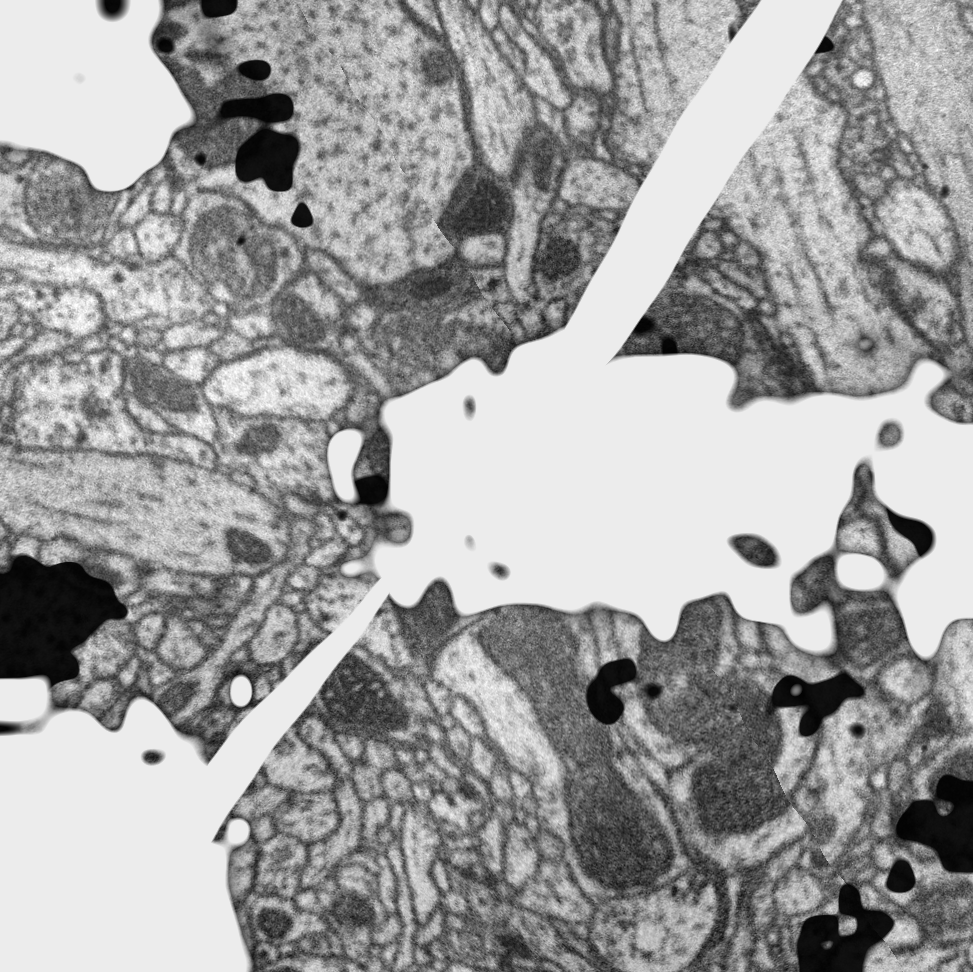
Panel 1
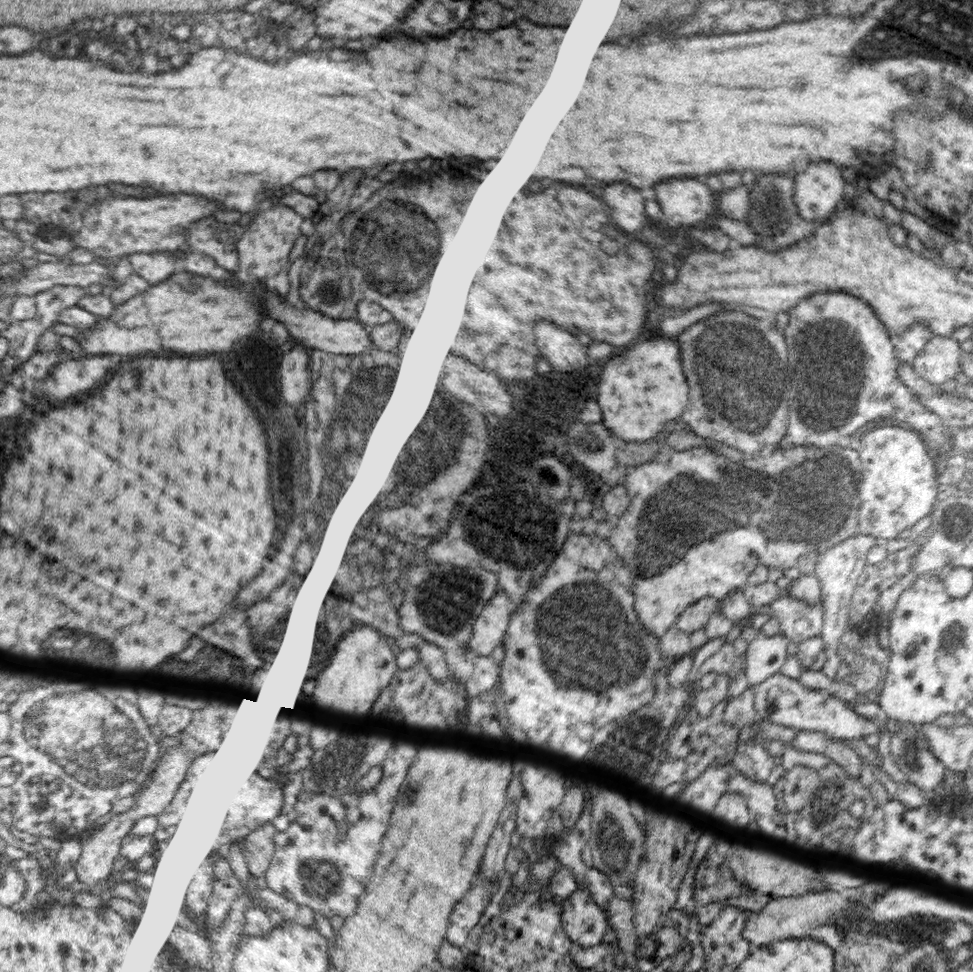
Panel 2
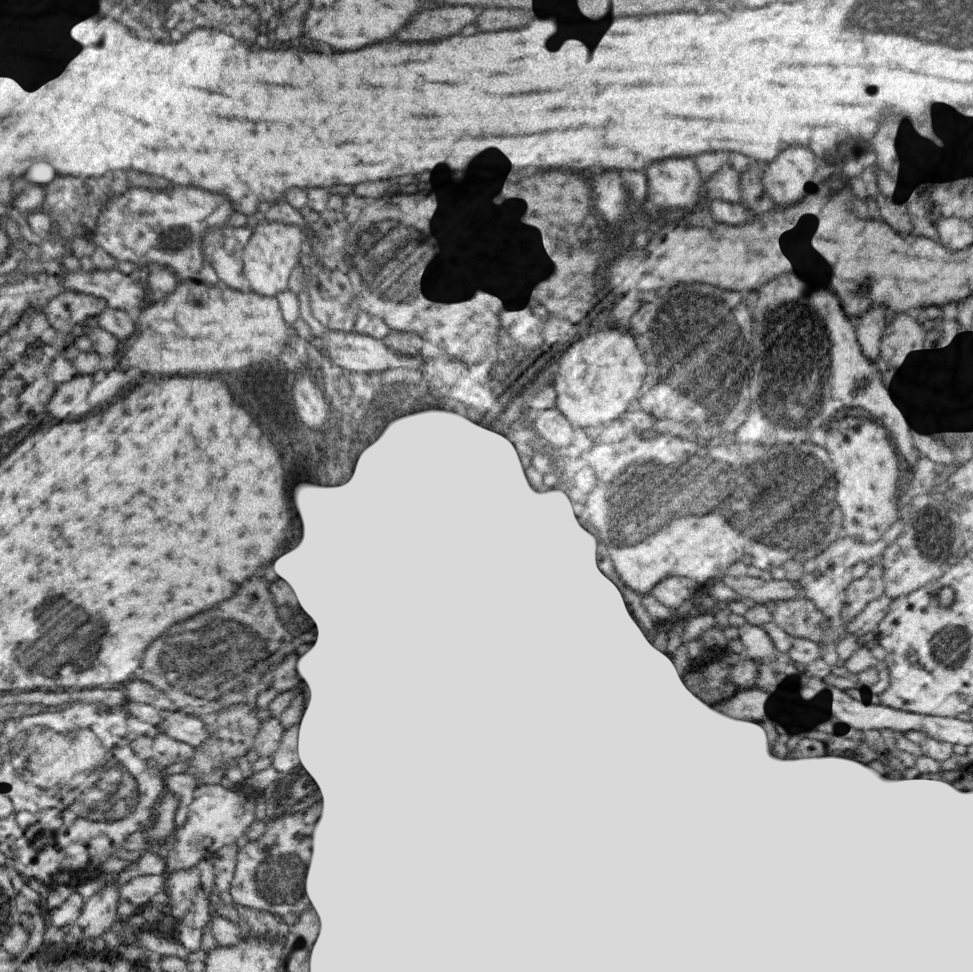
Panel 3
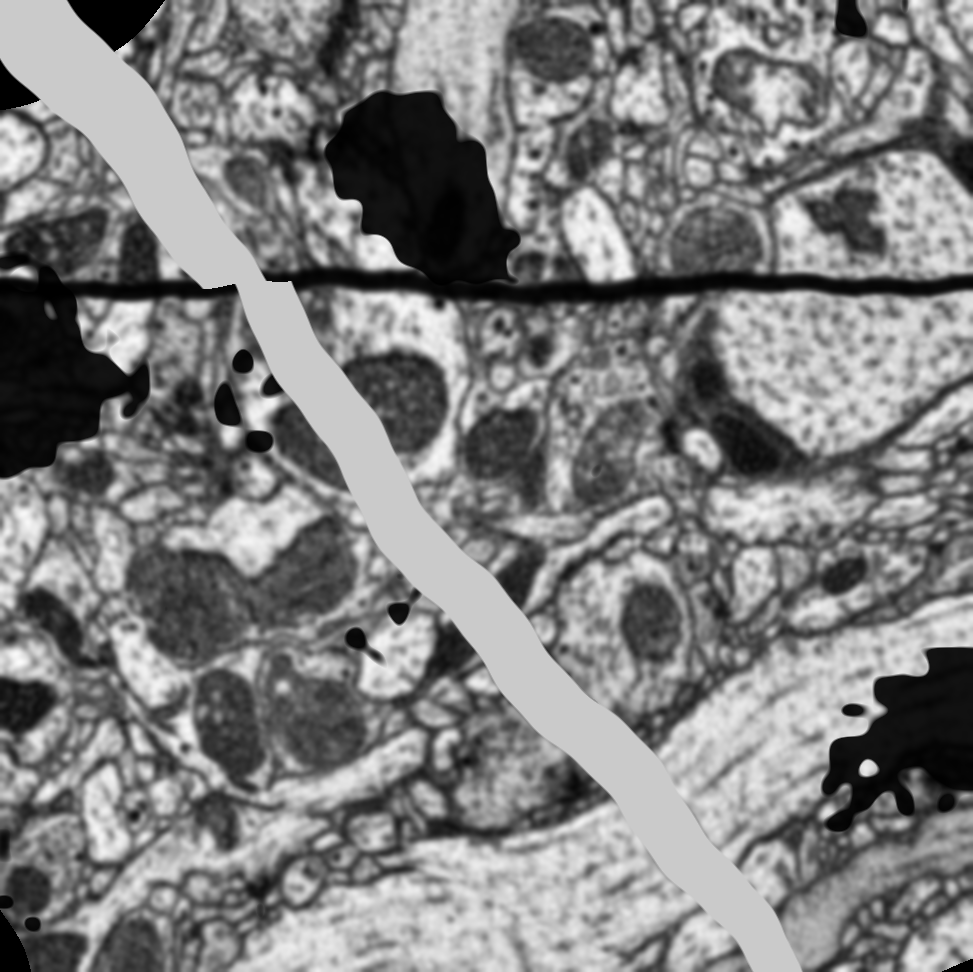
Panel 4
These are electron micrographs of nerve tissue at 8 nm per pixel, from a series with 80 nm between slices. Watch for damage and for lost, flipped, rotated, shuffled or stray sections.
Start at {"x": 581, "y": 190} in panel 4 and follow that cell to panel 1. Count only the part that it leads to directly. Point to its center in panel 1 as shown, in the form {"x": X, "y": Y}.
{"x": 288, "y": 383}

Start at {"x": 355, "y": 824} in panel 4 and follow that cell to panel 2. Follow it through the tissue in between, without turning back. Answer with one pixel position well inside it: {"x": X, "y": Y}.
{"x": 684, "y": 203}

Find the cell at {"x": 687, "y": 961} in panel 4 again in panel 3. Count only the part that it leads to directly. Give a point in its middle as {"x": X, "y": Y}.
{"x": 347, "y": 17}

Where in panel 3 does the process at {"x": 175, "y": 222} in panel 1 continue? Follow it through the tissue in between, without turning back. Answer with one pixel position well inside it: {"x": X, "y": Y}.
{"x": 184, "y": 727}

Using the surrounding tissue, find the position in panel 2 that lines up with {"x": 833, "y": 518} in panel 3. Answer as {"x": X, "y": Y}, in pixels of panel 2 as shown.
{"x": 856, "y": 513}

